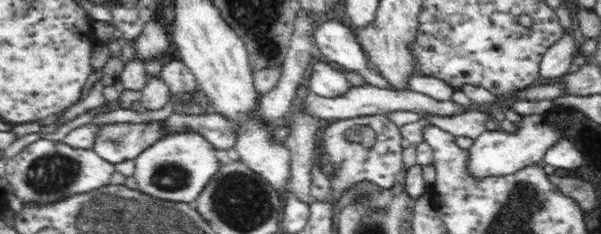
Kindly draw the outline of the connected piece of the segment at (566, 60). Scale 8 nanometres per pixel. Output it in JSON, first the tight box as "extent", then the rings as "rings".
{"extent":[539,35,575,79],"rings":[[[562,35],[562,39],[544,53],[539,63],[540,77],[554,79],[567,74],[575,54],[572,38],[565,38]]]}

